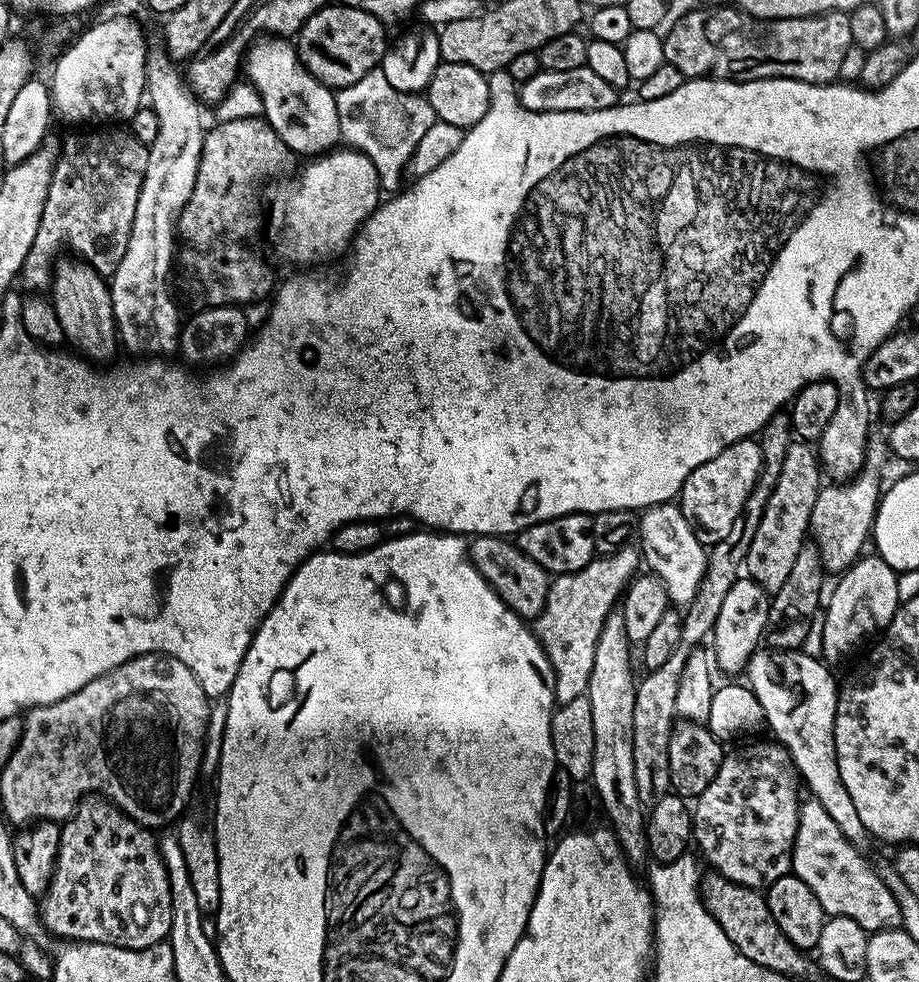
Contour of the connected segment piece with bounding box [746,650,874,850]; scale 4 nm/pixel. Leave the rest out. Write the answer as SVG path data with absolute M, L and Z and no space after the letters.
M757 650L748 662L752 665L752 674L746 678L746 684L757 696L764 712L763 723L773 732L775 739L787 749L790 758L796 766L796 771L803 787L808 788L811 797L822 802L830 818L834 818L838 828L850 838L855 848L867 849L868 843L873 843L874 837L862 826L862 818L858 818L858 810L854 806L854 798L850 798L850 790L842 786L842 774L838 774L838 758L834 746L834 726L836 725L836 707L838 706L838 680L832 677L832 672L823 659L811 656L803 650L775 651Z

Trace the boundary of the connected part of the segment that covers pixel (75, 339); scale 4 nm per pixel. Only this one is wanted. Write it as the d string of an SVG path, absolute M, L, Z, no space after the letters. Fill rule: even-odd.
M74 258L57 259L52 269L50 299L58 322L62 322L64 339L81 357L89 361L108 360L118 352L114 306L110 302L110 284L87 263Z

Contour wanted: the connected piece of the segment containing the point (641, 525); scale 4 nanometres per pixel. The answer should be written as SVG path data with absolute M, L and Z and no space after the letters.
M669 502L645 509L638 518L638 540L639 536L638 546L645 567L663 582L669 601L675 607L687 607L708 569L708 550L694 534L679 505Z

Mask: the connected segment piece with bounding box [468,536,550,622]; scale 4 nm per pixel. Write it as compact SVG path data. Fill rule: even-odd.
M477 536L469 543L468 557L472 565L490 582L490 586L500 595L502 602L510 606L525 621L535 621L536 617L544 613L546 596L550 583L550 574L534 558L526 558L522 550L517 548L511 539L503 536Z

